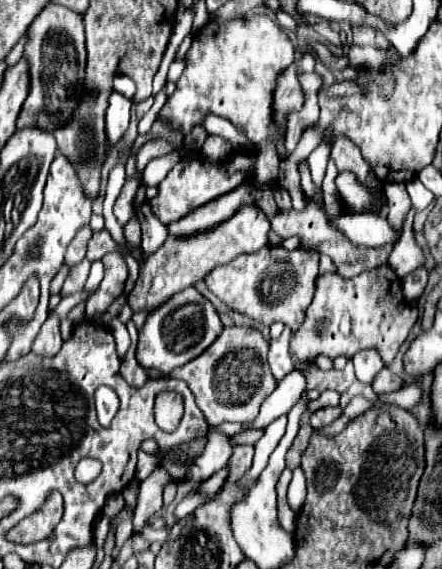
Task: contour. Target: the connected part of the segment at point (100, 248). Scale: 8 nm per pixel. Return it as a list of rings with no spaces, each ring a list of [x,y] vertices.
[[[103,229],[103,231],[93,233],[91,241],[88,243],[86,258],[89,259],[90,262],[94,262],[101,260],[106,253],[111,253],[111,251],[119,251],[119,253],[123,253],[125,247],[121,247],[119,243],[115,243],[115,241],[111,239],[109,231]]]

